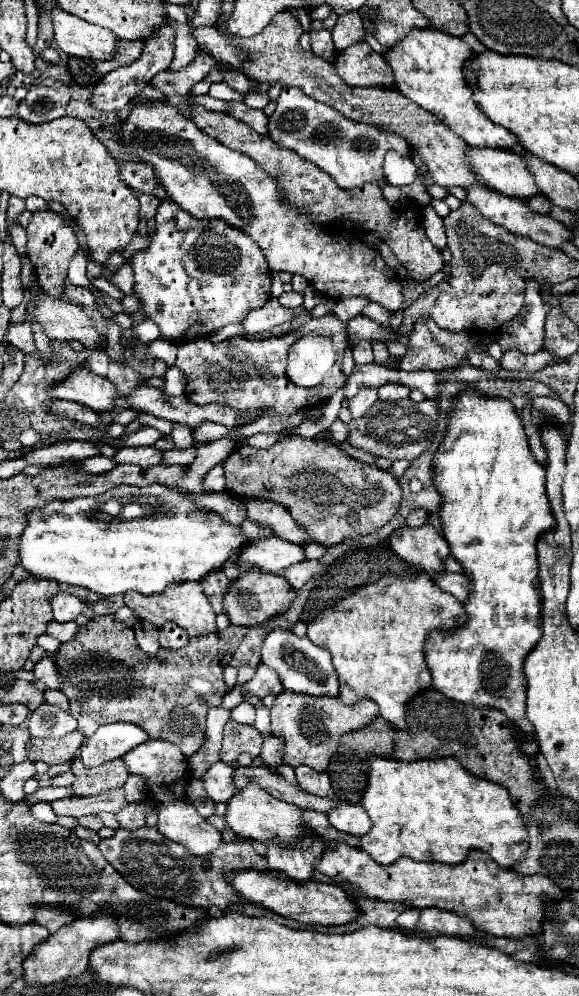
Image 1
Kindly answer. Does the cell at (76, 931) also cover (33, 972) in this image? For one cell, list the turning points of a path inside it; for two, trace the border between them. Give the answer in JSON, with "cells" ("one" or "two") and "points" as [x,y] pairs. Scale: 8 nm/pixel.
{"cells":"one","points":[[51,958],[30,969]]}

